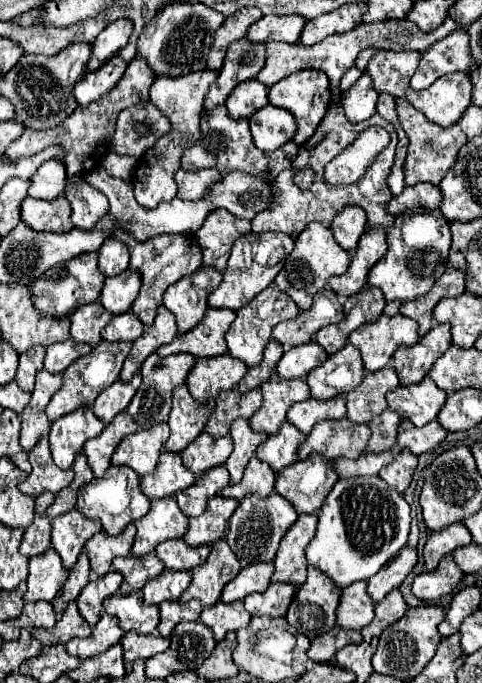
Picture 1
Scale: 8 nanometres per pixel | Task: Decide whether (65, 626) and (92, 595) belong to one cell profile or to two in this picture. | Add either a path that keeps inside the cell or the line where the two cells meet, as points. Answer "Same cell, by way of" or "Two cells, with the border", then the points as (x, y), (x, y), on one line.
Two cells, with the border (76, 600), (80, 615), (84, 617), (84, 619), (88, 622), (88, 625), (90, 625), (90, 627), (92, 628)

